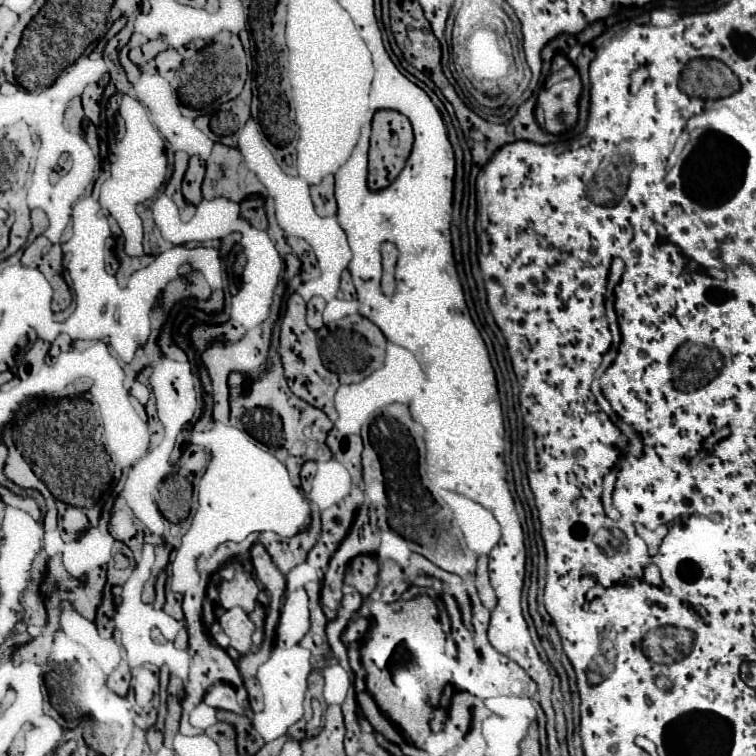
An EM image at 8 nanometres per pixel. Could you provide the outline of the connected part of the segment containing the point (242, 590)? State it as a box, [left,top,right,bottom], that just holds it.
[219,569,259,613]

